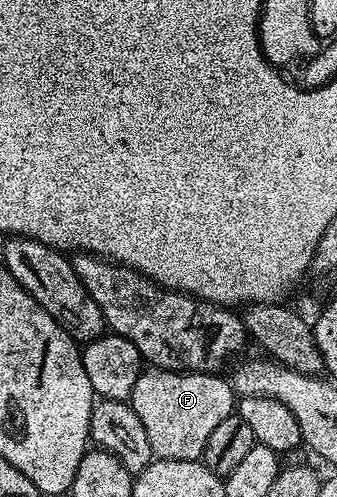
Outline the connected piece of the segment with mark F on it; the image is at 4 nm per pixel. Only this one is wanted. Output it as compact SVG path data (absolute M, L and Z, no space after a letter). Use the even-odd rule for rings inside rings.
M148 366L137 377L137 385L131 390L130 404L137 421L145 428L145 437L149 437L151 454L155 459L172 459L173 461L199 461L209 441L213 429L221 425L236 410L237 396L222 374L210 371L166 371L160 367Z

